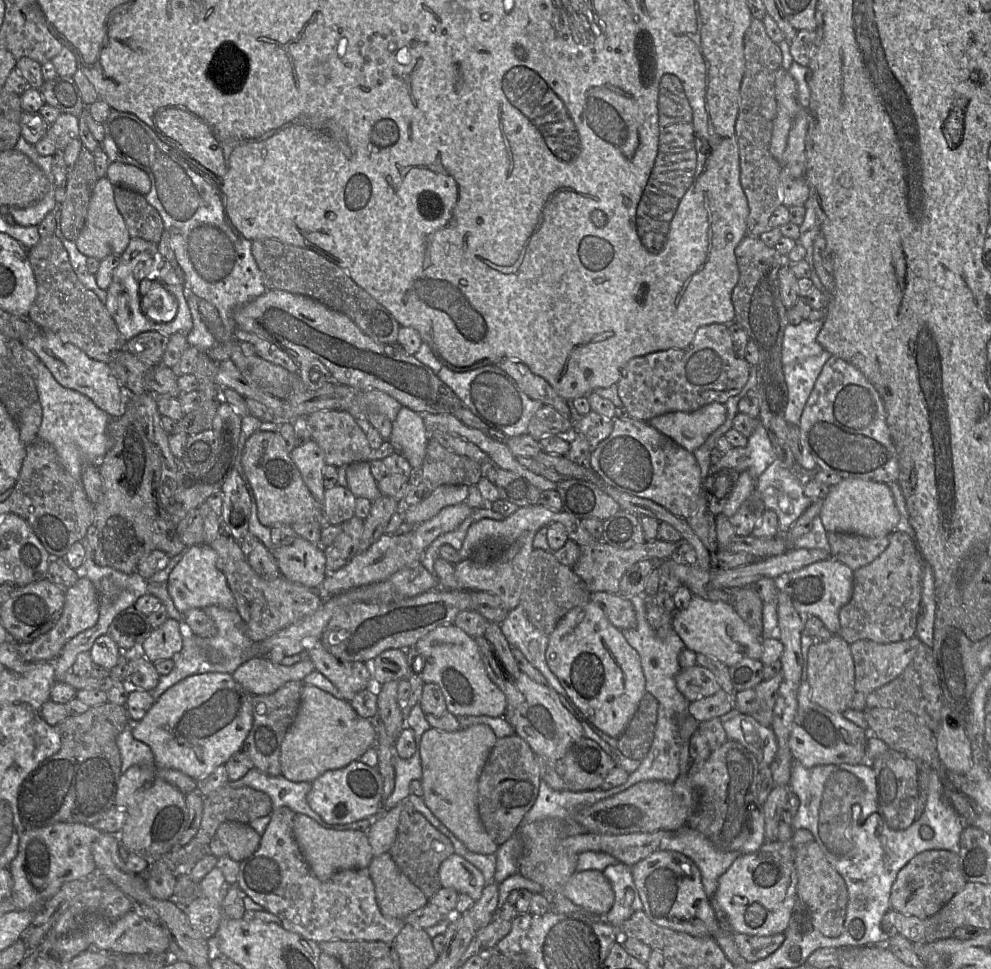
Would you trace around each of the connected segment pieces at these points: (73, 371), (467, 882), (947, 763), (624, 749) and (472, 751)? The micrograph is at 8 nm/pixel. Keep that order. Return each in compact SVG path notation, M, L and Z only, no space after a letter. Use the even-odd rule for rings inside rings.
M42 330L35 337L21 342L38 356L60 385L89 397L98 408L111 417L120 417L124 414L124 389L127 388L120 385L109 364L88 357L78 347L63 341L48 330Z
M456 853L444 860L439 868L441 886L469 895L475 902L481 898L486 881L483 874Z
M949 715L949 720L944 720L936 729L934 735L937 753L946 772L966 774L971 768L971 745L964 726L955 724L953 717Z
M646 692L623 733L617 738L617 748L630 759L642 761L648 754L658 719L658 701Z
M476 724L455 732L431 727L420 742L420 782L425 805L469 851L478 854L495 854L499 847L480 819L477 802L478 780L497 739L490 726Z

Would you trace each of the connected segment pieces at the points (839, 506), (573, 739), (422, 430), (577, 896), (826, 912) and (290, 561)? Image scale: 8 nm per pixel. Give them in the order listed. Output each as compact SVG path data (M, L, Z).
M847 478L830 487L820 511L827 532L845 532L876 538L889 535L899 521L899 512L889 486L871 480Z
M523 672L514 679L514 685L520 694L520 702L509 722L514 727L515 734L523 738L536 755L558 760L585 736L580 721L564 707L558 693L551 686L539 684Z
M401 406L394 421L389 443L395 452L401 454L411 467L414 476L420 472L426 455L431 434L422 416L405 406Z
M598 870L576 871L565 884L562 894L591 915L606 914L614 902L611 883Z
M815 841L797 846L794 849L794 858L798 876L797 897L810 908L814 928L826 937L839 937L844 929L848 903L848 891L844 879L830 864Z
M300 536L289 545L274 546L272 554L284 577L311 589L317 589L328 574L324 548Z

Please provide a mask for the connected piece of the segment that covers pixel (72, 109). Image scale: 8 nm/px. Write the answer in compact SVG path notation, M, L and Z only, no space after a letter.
M58 75L53 80L45 81L39 91L44 103L61 113L69 113L79 118L84 111L81 93L72 77Z

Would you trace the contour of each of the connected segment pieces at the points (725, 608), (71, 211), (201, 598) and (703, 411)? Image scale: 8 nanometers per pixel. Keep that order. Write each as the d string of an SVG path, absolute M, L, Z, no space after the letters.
M693 595L686 608L673 613L672 626L686 648L696 653L711 655L727 667L746 658L758 660L763 653L763 639L752 633L750 627L730 603L712 601Z
M82 145L76 163L68 172L65 198L59 204L59 225L65 239L75 241L79 236L97 180L93 152Z
M208 544L187 547L182 559L169 575L168 593L174 606L182 614L193 608L204 609L212 605L229 610L236 609L236 601L227 578L218 568L217 554Z
M714 402L694 412L670 412L647 422L692 453L724 424L726 417L725 404Z

